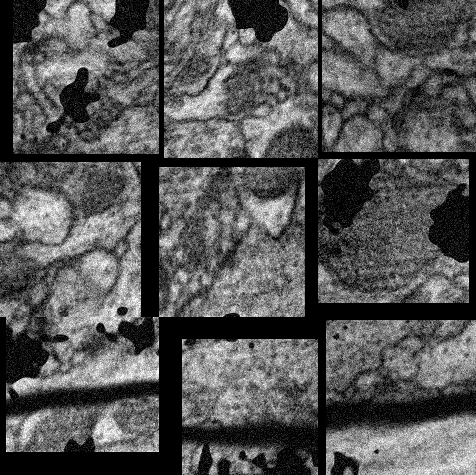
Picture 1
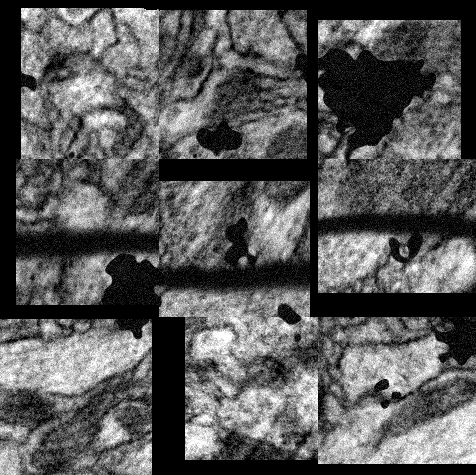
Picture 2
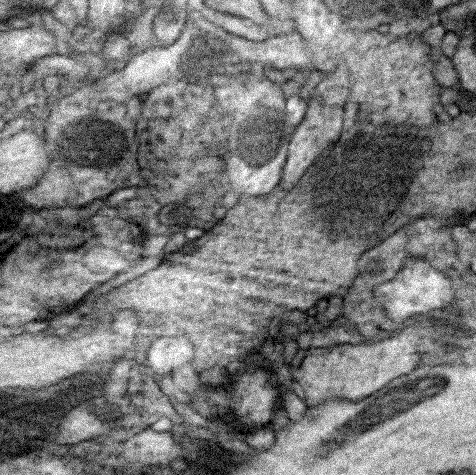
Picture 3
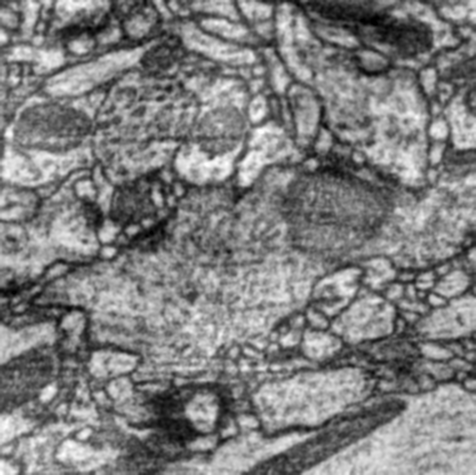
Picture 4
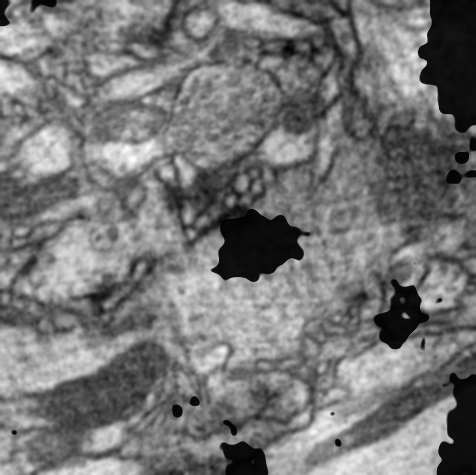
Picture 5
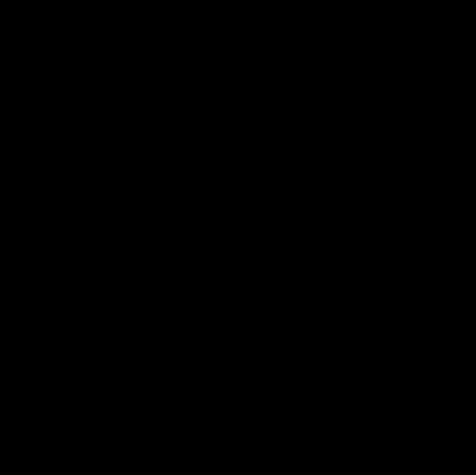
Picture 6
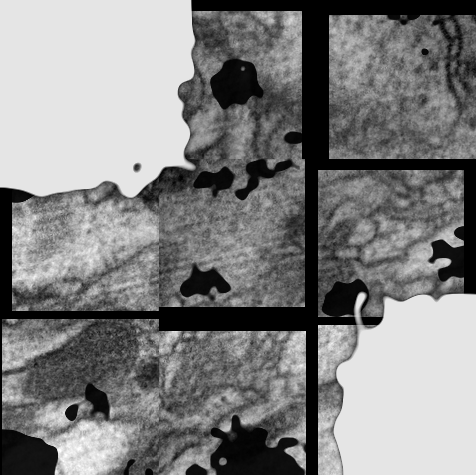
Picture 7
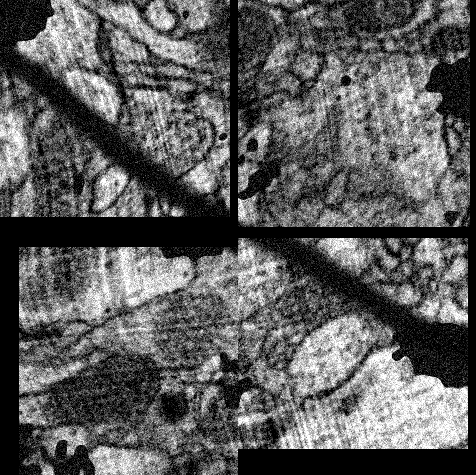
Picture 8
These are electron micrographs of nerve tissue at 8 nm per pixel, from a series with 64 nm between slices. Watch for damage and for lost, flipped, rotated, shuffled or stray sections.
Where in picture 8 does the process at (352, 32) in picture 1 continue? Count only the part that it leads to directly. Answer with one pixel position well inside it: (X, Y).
(384, 110)

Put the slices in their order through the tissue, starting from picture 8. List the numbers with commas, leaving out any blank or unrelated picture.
8, 7, 5, 4, 3, 2, 1

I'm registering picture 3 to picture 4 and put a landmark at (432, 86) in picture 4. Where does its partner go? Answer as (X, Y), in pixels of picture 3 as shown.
(439, 41)

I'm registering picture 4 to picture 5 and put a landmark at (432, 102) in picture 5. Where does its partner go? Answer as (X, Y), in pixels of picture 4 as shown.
(370, 154)

